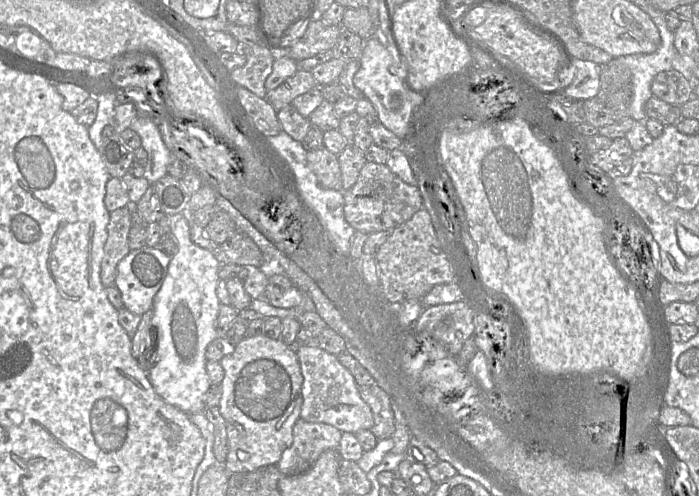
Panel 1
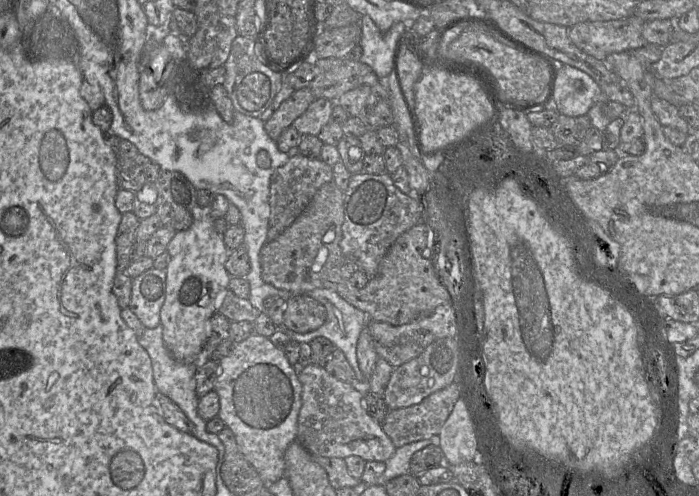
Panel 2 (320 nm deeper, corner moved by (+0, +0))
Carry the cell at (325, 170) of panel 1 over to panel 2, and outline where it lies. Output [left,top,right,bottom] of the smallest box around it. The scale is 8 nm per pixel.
[267,151,333,241]

